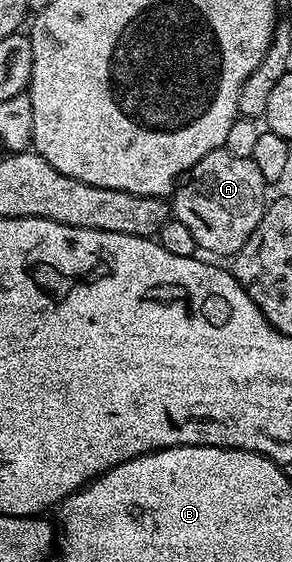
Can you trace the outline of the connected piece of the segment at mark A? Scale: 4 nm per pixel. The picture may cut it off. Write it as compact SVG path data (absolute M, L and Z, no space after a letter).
M225 149L211 151L177 186L170 199L170 211L175 219L186 225L201 252L209 251L204 252L209 256L234 257L262 221L266 206L264 190L262 172L251 158L236 157Z

